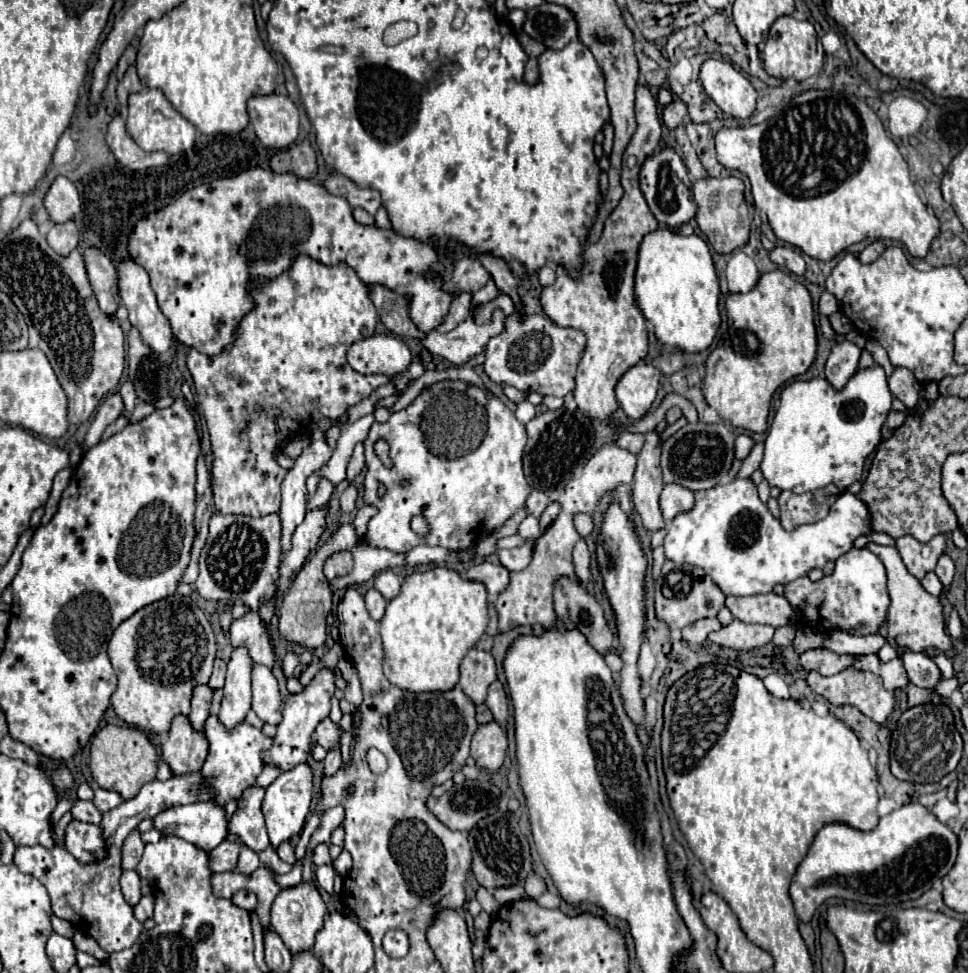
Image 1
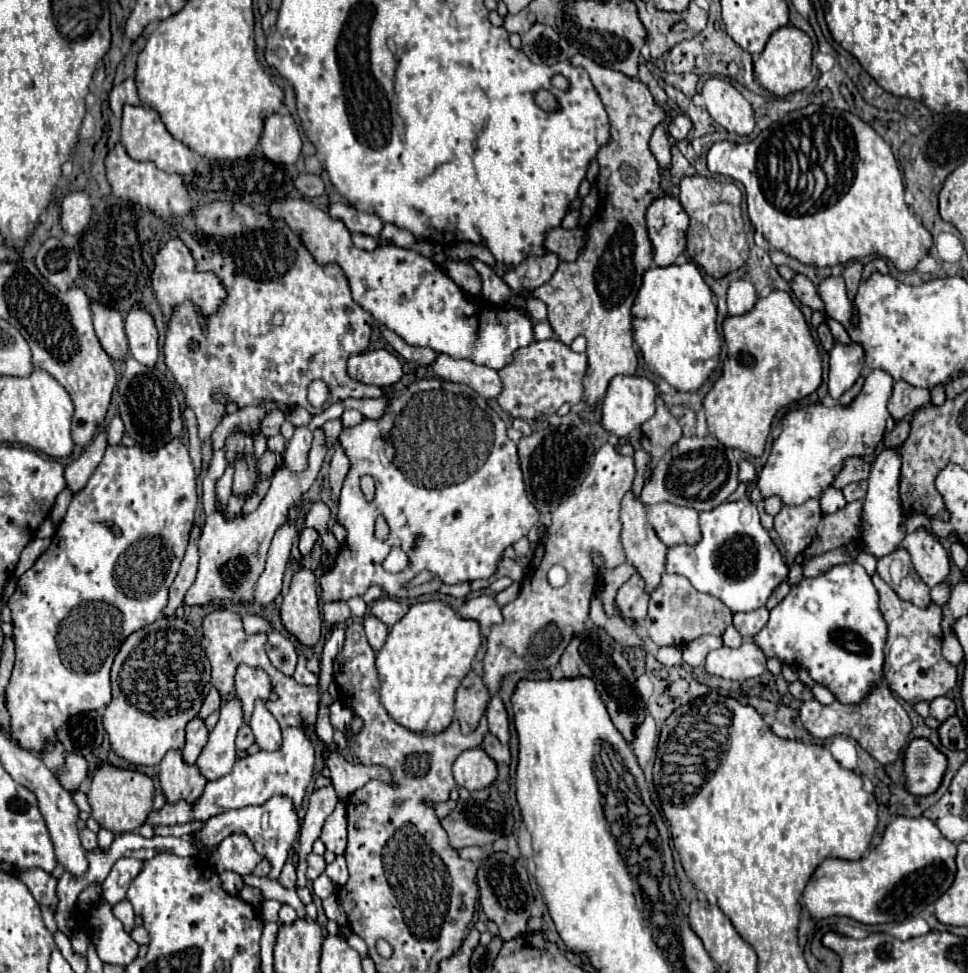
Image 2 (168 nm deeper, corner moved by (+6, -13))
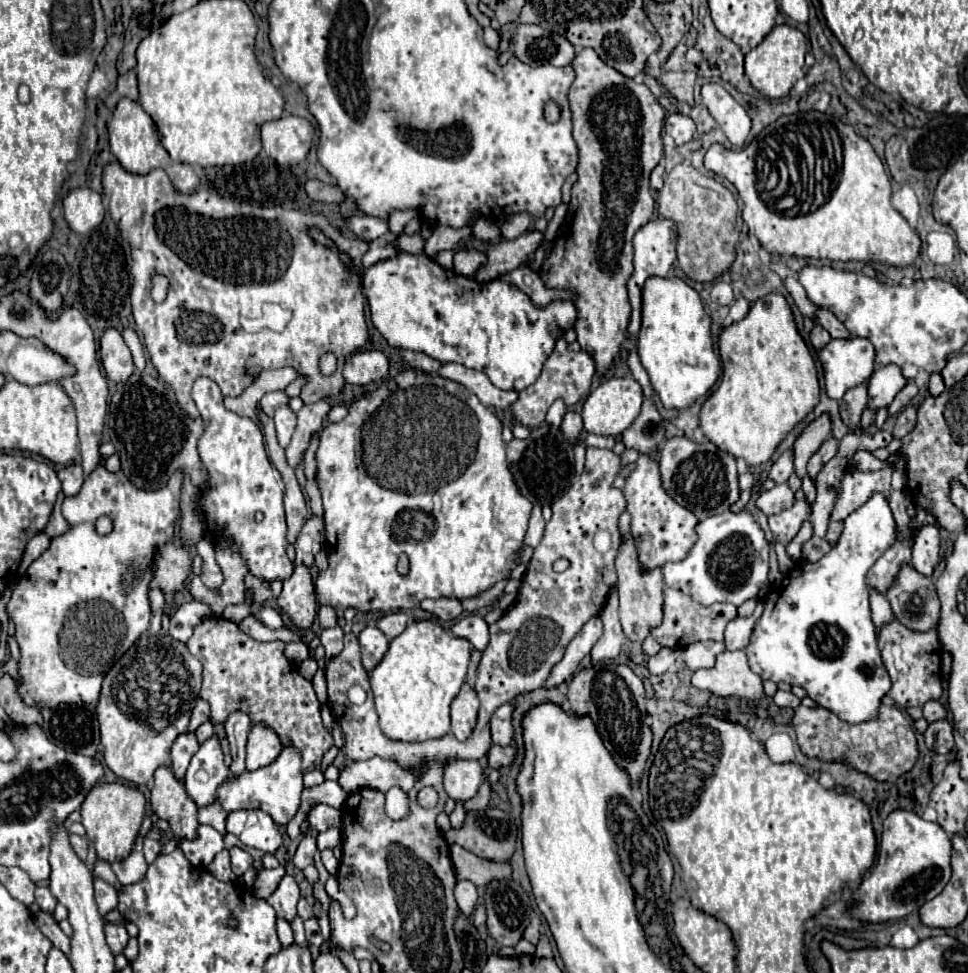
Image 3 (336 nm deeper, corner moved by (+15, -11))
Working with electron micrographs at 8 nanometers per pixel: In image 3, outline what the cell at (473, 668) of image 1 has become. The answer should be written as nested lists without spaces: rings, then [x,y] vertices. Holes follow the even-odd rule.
[[[463,687],[451,703],[451,733],[459,741],[465,741],[471,735],[477,721],[477,709],[479,709],[477,693],[469,687]]]

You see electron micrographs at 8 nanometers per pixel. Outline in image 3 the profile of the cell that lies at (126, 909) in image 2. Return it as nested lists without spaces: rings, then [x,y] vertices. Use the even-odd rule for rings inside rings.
[[[105,921],[105,939],[109,943],[109,949],[113,951],[113,955],[119,955],[123,953],[125,945],[127,945],[127,929],[123,923],[109,923]]]

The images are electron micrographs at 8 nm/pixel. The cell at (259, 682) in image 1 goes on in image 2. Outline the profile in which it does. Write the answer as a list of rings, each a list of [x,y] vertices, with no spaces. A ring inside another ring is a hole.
[[[256,701],[256,709],[248,725],[262,751],[274,751],[282,745],[282,729],[278,721],[274,721],[274,715],[264,707],[264,701]]]

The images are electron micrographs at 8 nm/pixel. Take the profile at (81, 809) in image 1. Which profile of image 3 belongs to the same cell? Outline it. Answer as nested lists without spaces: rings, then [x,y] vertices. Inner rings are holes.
[[[71,835],[69,841],[71,841],[73,851],[85,861],[87,859],[87,839],[85,837],[79,837],[79,835]]]

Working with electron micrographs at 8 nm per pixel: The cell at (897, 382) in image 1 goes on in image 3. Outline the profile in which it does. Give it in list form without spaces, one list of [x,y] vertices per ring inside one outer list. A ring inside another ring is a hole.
[[[907,381],[907,385],[895,395],[895,399],[893,399],[893,403],[887,407],[887,411],[889,411],[889,417],[893,417],[893,415],[897,415],[903,407],[907,407],[909,403],[911,403],[911,399],[917,395],[917,385],[913,383],[913,381]]]

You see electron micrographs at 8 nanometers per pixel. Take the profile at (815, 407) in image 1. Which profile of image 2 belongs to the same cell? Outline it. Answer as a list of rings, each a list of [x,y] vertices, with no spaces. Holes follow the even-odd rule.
[[[874,369],[860,391],[860,395],[852,401],[850,407],[842,407],[840,403],[832,409],[822,403],[790,411],[782,419],[782,433],[774,441],[770,457],[764,469],[758,473],[758,489],[764,497],[778,495],[786,505],[802,505],[812,497],[820,497],[820,493],[830,487],[834,477],[844,465],[848,457],[864,457],[874,451],[874,447],[882,441],[888,411],[886,403],[892,395],[894,379],[884,369]]]

